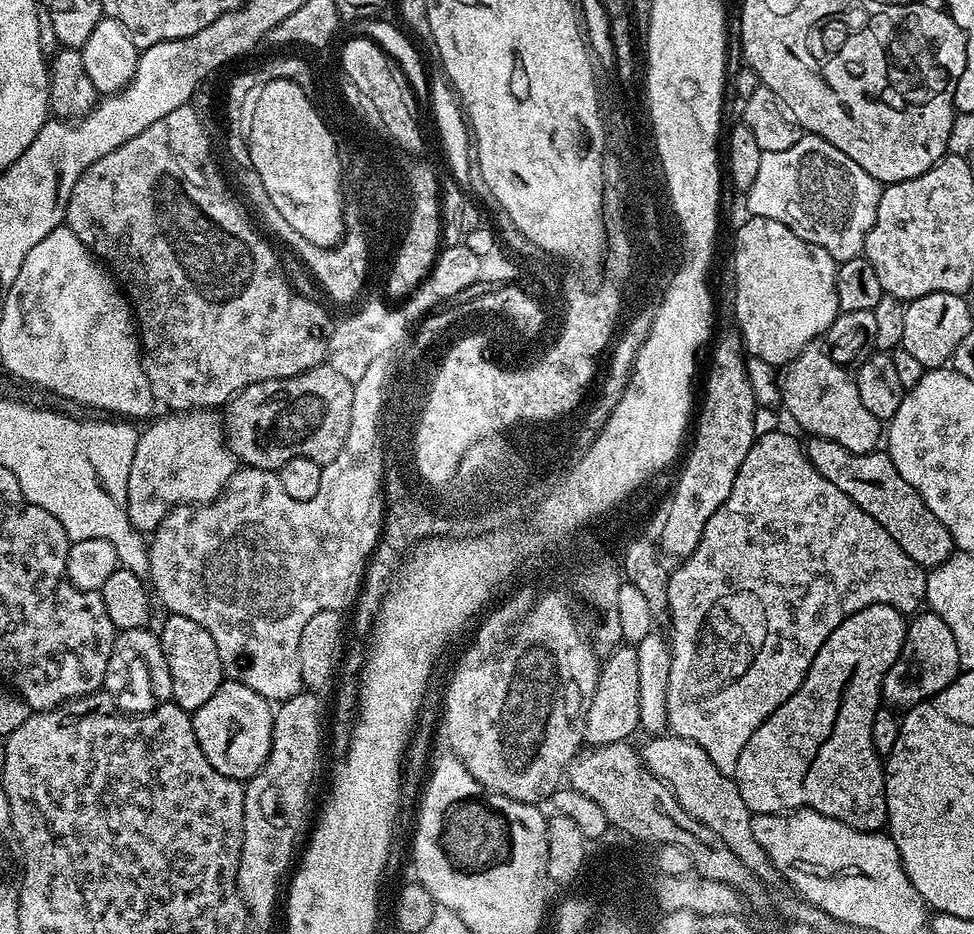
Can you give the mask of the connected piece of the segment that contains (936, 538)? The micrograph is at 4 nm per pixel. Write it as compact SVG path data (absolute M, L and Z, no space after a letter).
M808 436L806 451L818 474L822 474L826 482L834 482L846 498L862 506L862 510L866 510L866 514L870 514L870 518L874 518L874 522L878 522L878 526L882 526L882 530L886 530L886 534L890 534L890 538L894 538L894 542L898 542L898 546L902 546L921 568L937 568L954 555L954 545L946 526L930 514L930 506L922 502L918 490L898 474L887 451L854 454L846 450L846 446L838 446L838 442L830 442L830 438L821 436Z

